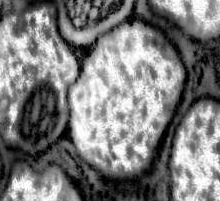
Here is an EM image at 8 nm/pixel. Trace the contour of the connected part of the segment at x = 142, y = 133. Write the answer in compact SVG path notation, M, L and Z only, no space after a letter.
M133 17L103 33L83 59L79 79L69 87L71 117L67 137L73 141L81 159L107 179L133 179L145 173L151 167L161 137L181 101L185 77L187 71L177 49L161 29L147 21Z

